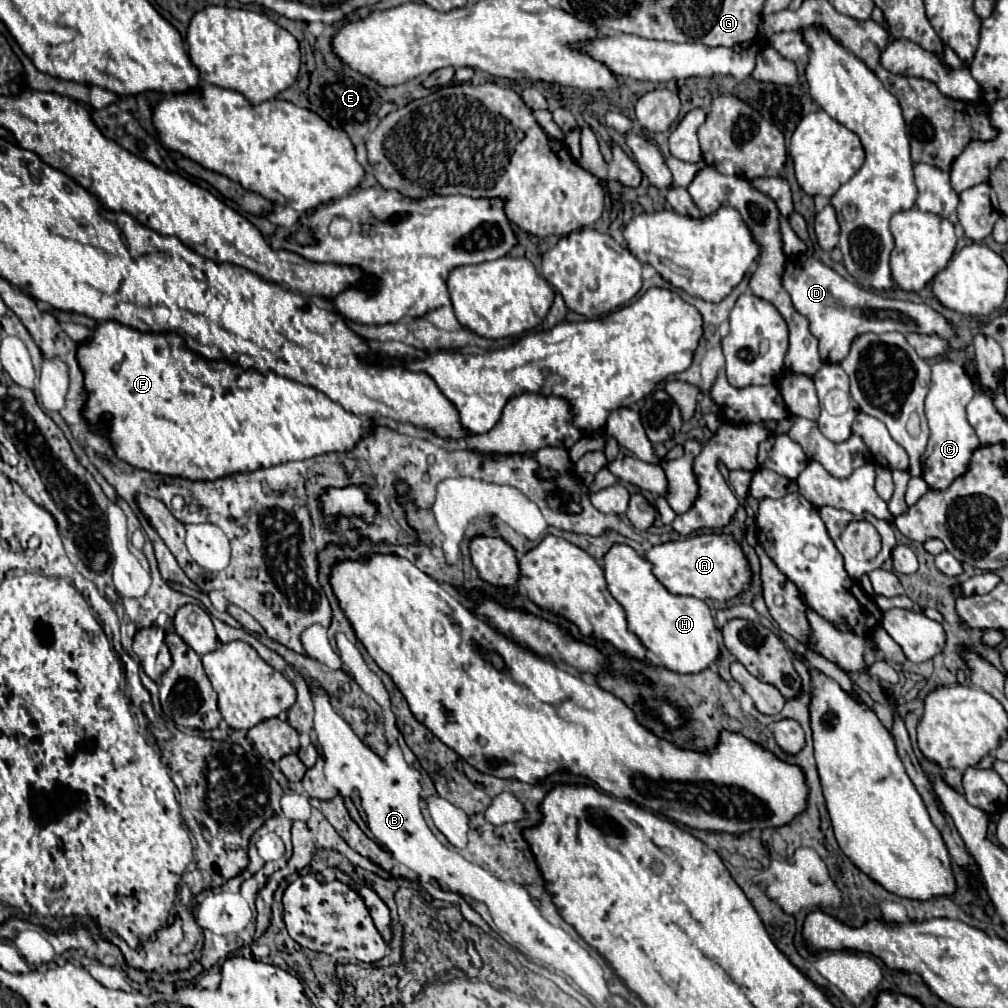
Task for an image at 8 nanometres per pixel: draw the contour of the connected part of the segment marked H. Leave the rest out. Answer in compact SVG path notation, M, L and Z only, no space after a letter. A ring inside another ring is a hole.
M614 545L604 555L608 591L624 607L628 629L674 673L700 673L720 659L718 629L710 607L696 597L672 595L652 573L652 565L626 545Z

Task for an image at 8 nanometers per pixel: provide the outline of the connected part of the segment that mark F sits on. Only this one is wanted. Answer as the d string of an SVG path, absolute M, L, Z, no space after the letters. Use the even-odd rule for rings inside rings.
M106 321L102 325L96 327L92 341L90 343L82 343L80 351L78 351L78 363L80 369L84 371L84 387L88 391L88 401L84 407L84 417L90 423L98 423L98 417L102 413L112 413L112 423L108 429L108 437L110 443L116 451L116 455L124 461L128 461L130 465L138 467L138 469L146 469L150 473L162 473L162 475L172 475L172 477L186 477L192 481L212 481L212 479L220 479L224 475L232 475L236 471L254 471L256 467L270 467L270 465L280 465L286 461L296 461L296 459L310 459L316 455L326 455L326 453L344 453L350 451L358 445L360 439L370 435L370 425L362 425L362 417L346 411L344 407L340 407L338 403L334 403L328 395L324 395L322 391L296 383L296 381L288 381L284 377L278 375L262 375L258 371L246 371L242 369L238 363L230 363L230 361L216 361L216 359L206 359L194 351L190 351L184 343L184 339L176 333L172 335L154 335L154 333L142 333L130 327L124 327L116 321Z

